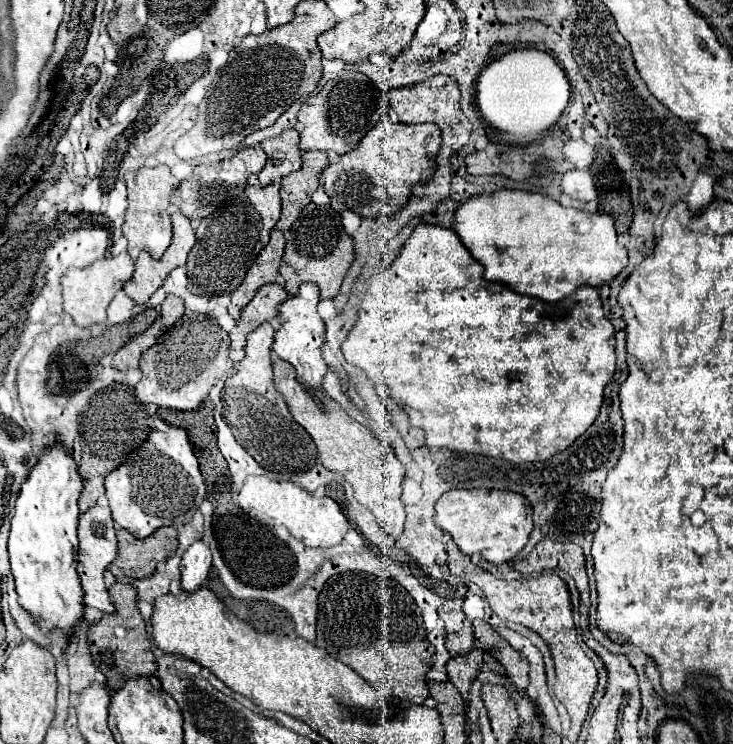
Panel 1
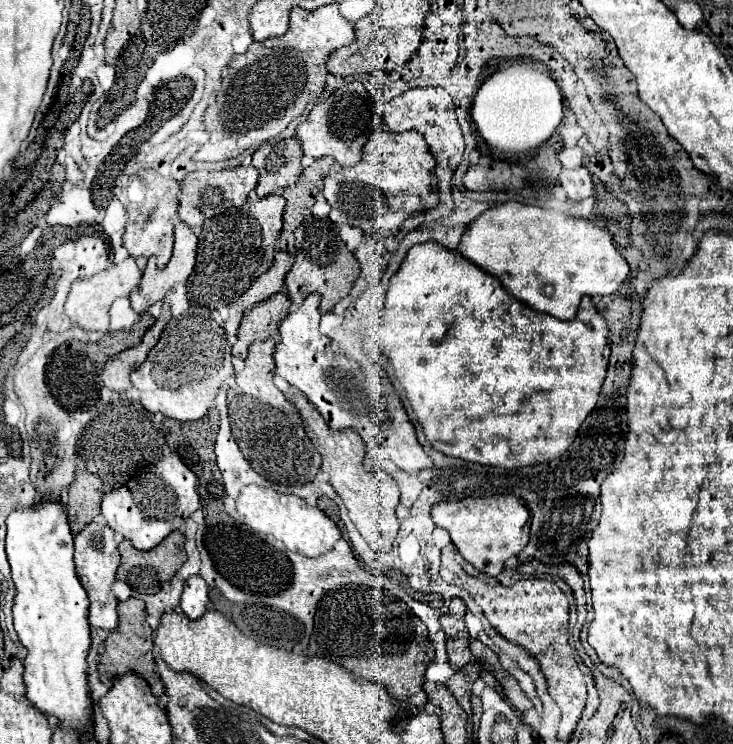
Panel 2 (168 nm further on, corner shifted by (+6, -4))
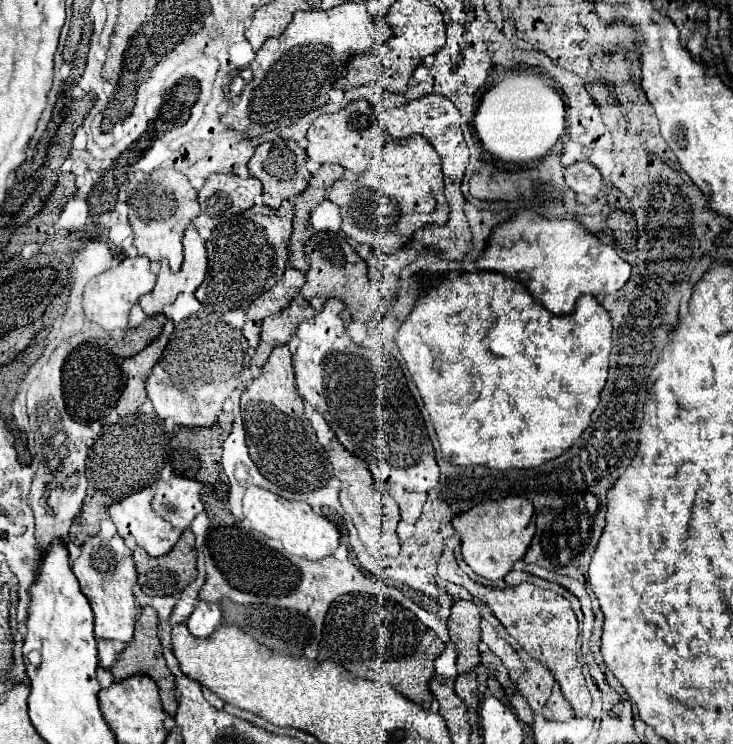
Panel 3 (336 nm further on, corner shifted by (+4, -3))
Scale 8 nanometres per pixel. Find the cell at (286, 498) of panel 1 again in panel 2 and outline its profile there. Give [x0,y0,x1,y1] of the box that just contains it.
[238,484,342,558]

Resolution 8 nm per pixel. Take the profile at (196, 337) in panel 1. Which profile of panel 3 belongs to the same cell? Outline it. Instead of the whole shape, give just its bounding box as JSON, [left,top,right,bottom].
[146,311,254,427]

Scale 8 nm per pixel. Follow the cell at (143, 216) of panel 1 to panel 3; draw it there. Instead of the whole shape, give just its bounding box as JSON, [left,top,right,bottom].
[126,169,200,273]

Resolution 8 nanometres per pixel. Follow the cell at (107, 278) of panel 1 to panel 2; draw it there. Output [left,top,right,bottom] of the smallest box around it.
[64,258,142,332]

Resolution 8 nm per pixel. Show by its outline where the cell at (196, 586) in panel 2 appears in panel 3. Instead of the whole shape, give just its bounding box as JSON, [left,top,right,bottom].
[188,601,222,639]

